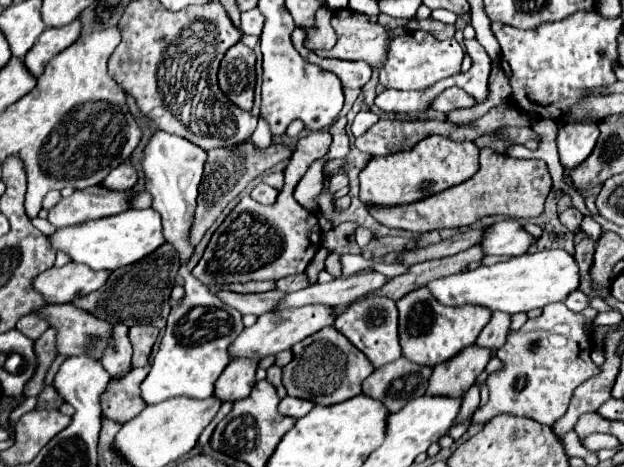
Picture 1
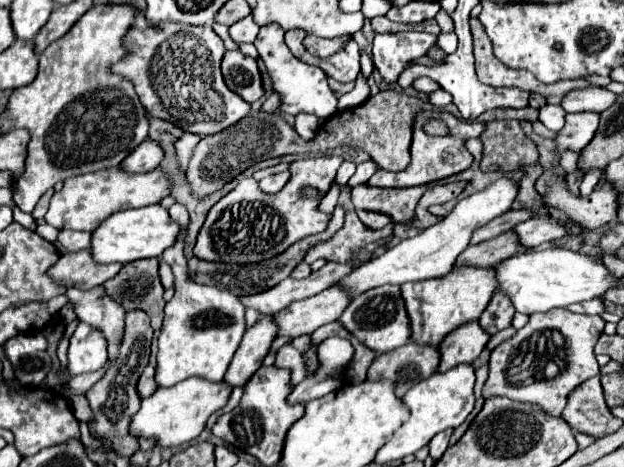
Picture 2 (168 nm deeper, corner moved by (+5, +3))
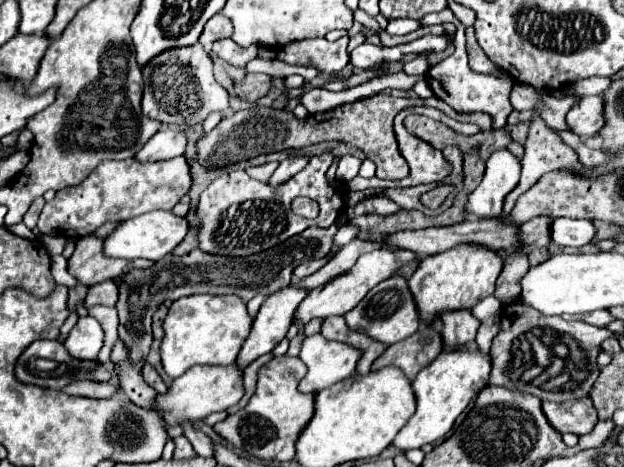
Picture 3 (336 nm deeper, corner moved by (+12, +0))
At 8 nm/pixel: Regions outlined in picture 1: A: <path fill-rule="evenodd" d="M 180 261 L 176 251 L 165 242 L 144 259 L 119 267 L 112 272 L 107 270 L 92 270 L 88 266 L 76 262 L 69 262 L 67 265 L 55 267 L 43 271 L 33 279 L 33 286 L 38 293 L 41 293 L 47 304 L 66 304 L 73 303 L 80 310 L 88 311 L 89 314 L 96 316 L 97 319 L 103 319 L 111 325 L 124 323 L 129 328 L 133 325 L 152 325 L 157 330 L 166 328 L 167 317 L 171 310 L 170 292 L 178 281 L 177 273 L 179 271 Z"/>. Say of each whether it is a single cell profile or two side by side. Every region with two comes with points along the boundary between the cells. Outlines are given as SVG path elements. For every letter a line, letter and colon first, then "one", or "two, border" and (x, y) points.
A: two, border (110, 272), (105, 282), (97, 289), (79, 296), (72, 302)

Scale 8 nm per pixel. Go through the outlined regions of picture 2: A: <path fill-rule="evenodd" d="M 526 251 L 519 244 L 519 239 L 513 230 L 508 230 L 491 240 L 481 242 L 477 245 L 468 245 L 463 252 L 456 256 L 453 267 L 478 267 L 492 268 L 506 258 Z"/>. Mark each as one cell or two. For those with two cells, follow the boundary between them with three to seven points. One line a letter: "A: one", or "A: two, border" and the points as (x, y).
A: one

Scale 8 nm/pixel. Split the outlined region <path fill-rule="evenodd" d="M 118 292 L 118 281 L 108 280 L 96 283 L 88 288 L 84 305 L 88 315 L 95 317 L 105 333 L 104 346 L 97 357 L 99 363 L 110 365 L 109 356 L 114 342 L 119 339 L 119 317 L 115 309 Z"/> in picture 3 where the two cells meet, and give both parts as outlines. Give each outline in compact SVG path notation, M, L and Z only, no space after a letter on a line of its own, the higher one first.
M101 281L101 283L96 283L88 288L87 297L83 302L86 308L93 304L115 307L118 295L118 281Z
M93 304L88 309L88 315L95 317L99 322L105 333L104 346L97 357L99 363L110 365L109 356L114 342L119 339L118 324L119 317L115 307L108 307L103 304Z

